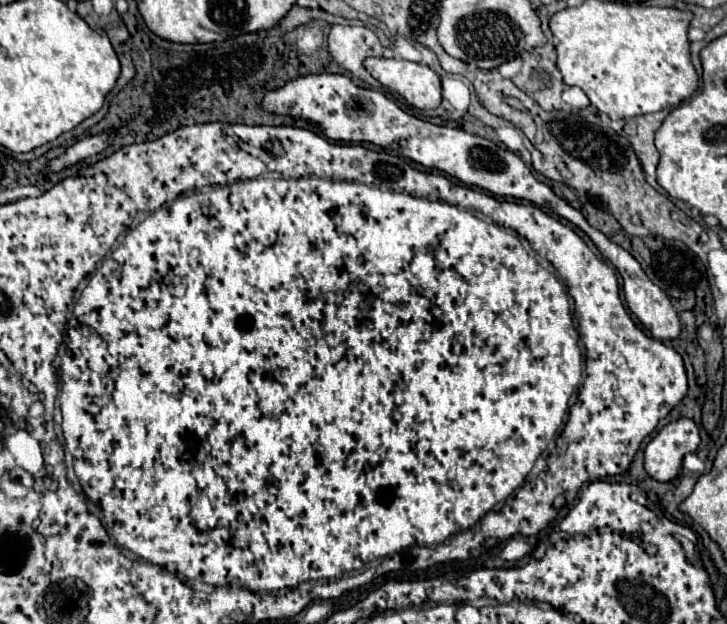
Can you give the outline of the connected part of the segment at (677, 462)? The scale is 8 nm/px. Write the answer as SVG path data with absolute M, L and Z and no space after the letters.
M679 418L663 426L645 448L645 470L659 482L673 480L681 470L681 460L687 452L699 446L697 424L689 418Z

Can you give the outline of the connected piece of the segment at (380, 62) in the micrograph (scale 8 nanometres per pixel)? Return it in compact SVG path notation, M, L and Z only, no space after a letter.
M367 58L365 68L375 80L401 94L419 110L431 110L441 104L441 78L425 64L395 58Z

